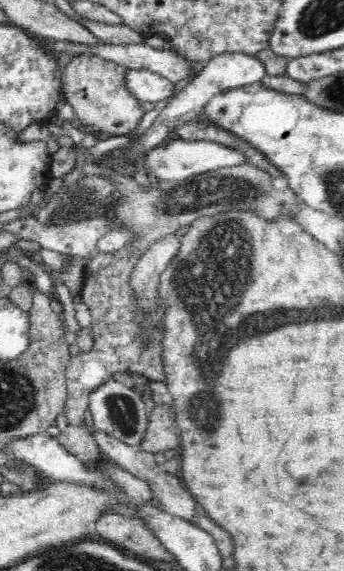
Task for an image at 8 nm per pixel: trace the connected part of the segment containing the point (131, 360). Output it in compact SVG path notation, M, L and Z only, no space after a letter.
M126 247L113 252L113 253L100 253L97 254L87 266L85 270L83 289L81 290L82 302L88 305L88 310L92 315L92 331L93 336L93 347L90 352L83 352L77 354L76 358L71 358L69 360L69 365L67 366L66 384L67 384L67 401L65 404L65 409L63 410L64 416L68 421L68 426L74 426L75 428L85 427L85 416L86 410L89 409L89 398L90 392L98 386L98 384L104 382L104 380L110 380L112 378L111 374L114 372L126 372L126 370L134 370L134 372L139 372L151 380L165 380L166 373L164 373L164 365L162 365L162 345L160 343L160 336L163 336L162 331L162 318L164 318L164 309L162 305L159 304L157 300L156 310L149 316L149 324L155 328L154 341L155 343L146 349L144 347L144 335L142 335L142 327L140 327L140 322L142 321L142 311L138 309L138 303L134 299L134 293L128 285L128 278L130 278L130 272L138 260L138 255L130 253Z

